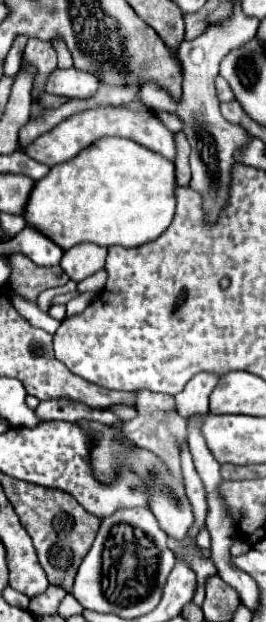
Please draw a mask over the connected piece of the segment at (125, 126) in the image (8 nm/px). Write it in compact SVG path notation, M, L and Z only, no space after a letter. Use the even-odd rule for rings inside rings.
M85 109L79 111L77 115L67 117L65 121L61 121L57 127L53 127L51 131L39 135L29 147L27 147L27 155L53 167L55 163L63 163L71 157L75 157L81 149L89 147L93 141L105 137L105 135L113 135L113 137L127 137L155 153L161 153L165 159L173 161L175 159L175 141L173 141L173 133L169 129L165 129L165 125L161 125L159 119L147 115L147 113L133 113L127 109Z

